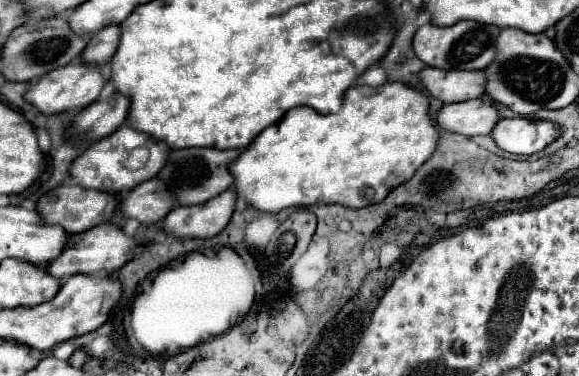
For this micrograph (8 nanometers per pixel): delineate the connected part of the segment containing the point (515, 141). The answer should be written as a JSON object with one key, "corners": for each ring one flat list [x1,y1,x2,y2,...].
{"corners":[[527,117,501,119,491,133,495,143,503,151,515,155,539,153,549,143,553,143,557,135,559,135,557,123,549,123,543,119,527,119]]}

